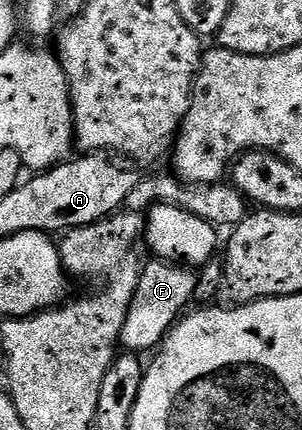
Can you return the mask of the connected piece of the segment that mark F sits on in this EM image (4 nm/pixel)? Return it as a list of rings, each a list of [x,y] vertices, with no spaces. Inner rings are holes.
[[[151,260],[141,267],[138,276],[138,287],[134,293],[132,304],[128,308],[128,320],[124,320],[124,328],[120,339],[121,345],[130,352],[153,351],[166,341],[174,323],[183,317],[186,305],[196,298],[198,279],[193,269],[173,261]]]

